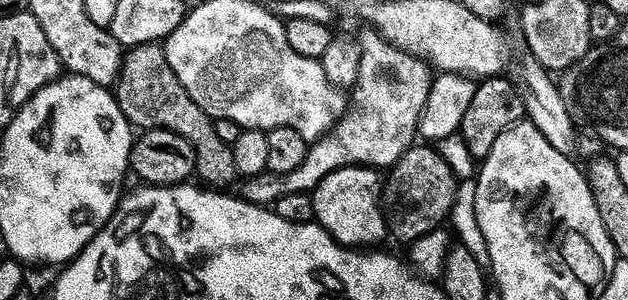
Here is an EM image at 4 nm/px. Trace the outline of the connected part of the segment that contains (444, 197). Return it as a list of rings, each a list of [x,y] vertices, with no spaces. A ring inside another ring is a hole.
[[[434,145],[412,146],[409,152],[405,152],[405,156],[401,156],[396,166],[390,167],[385,178],[383,212],[387,215],[390,237],[412,244],[440,229],[444,225],[443,221],[455,210],[459,186],[461,179],[453,172],[453,168],[449,168],[449,164],[445,164]]]

